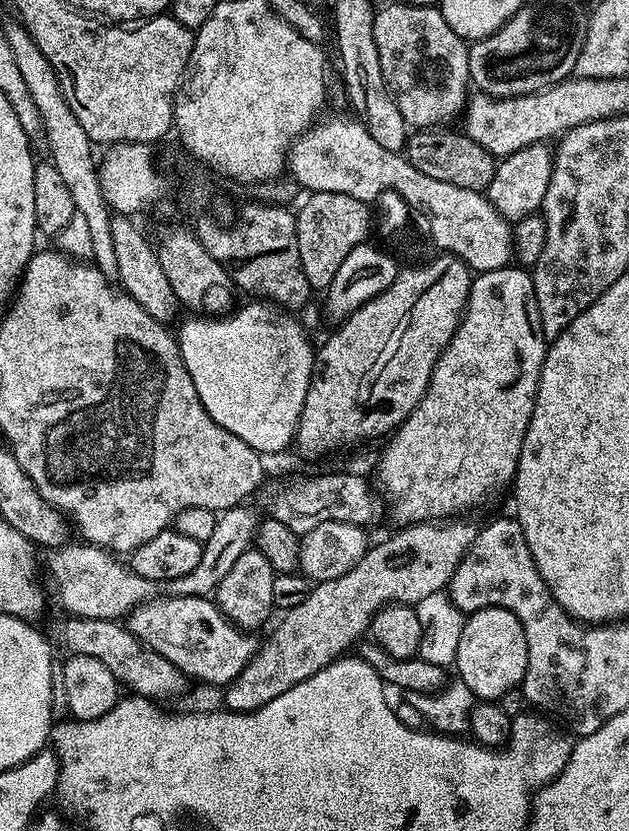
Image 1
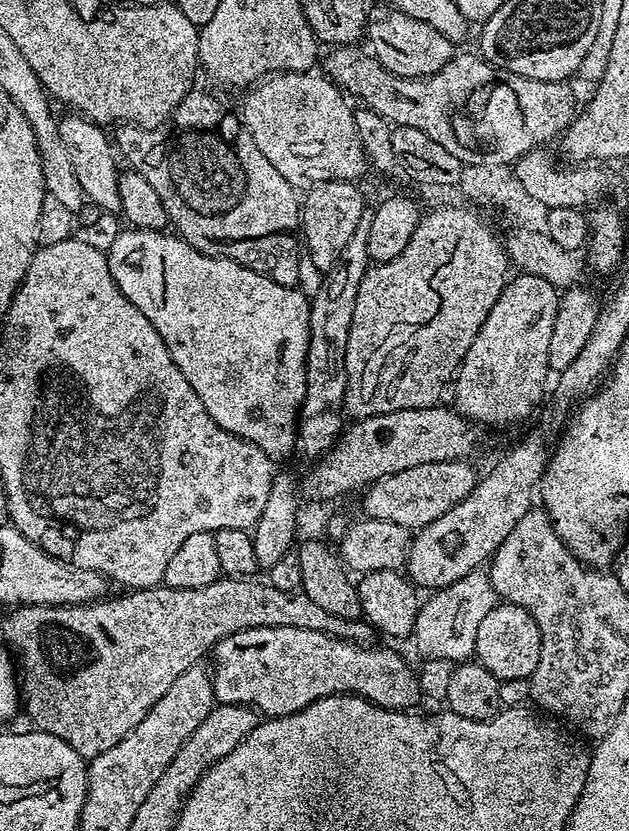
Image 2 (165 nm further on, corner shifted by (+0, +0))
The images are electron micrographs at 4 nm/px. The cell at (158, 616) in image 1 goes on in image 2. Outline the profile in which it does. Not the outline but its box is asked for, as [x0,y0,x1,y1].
[210,626,422,718]

